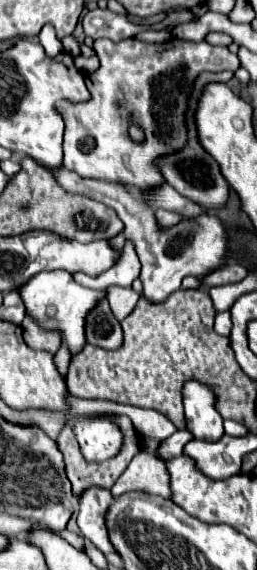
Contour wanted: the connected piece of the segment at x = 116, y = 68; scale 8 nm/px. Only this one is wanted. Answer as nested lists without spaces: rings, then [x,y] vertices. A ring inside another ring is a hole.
[[[97,39],[93,49],[101,67],[93,75],[87,75],[91,99],[83,103],[57,101],[57,113],[65,121],[63,167],[81,177],[129,183],[139,189],[161,185],[163,177],[153,167],[153,159],[181,149],[187,141],[183,115],[191,81],[201,71],[235,71],[239,69],[239,59],[227,47],[213,47],[205,41],[183,43],[179,39],[161,45],[129,39],[119,43]],[[131,124],[145,129],[145,143],[133,143],[129,139],[127,125]]]

